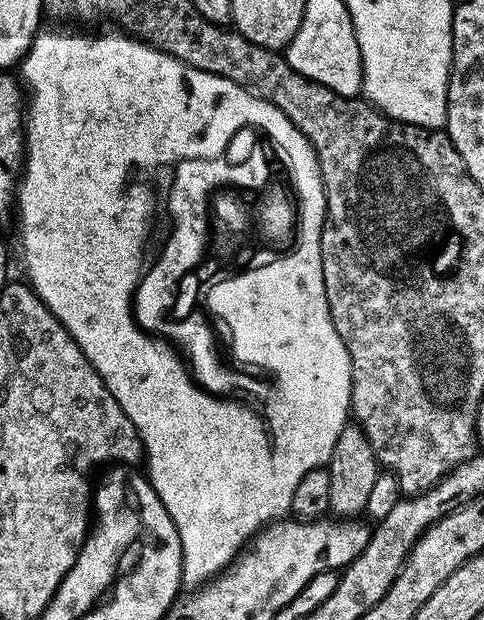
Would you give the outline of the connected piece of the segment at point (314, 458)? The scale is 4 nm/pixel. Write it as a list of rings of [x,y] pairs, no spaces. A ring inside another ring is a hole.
[[[47,29],[40,30],[39,34],[35,36],[35,40],[31,43],[31,48],[27,50],[26,55],[23,56],[21,60],[21,68],[23,67],[23,79],[21,78],[22,86],[25,88],[26,94],[29,98],[25,103],[25,162],[21,172],[21,178],[17,183],[17,215],[19,211],[19,247],[23,250],[23,267],[27,270],[27,276],[25,276],[26,282],[35,291],[36,295],[39,296],[41,300],[54,315],[57,317],[57,321],[61,321],[61,325],[66,331],[71,334],[73,341],[77,341],[77,345],[81,349],[81,353],[85,353],[88,363],[95,372],[100,375],[103,379],[103,384],[109,389],[109,393],[113,393],[113,397],[121,405],[121,409],[129,417],[129,421],[133,421],[133,425],[137,429],[139,434],[139,439],[143,442],[143,454],[145,456],[145,464],[147,463],[147,468],[145,468],[145,474],[148,479],[151,480],[151,487],[157,493],[157,497],[161,497],[161,505],[165,505],[165,509],[169,513],[169,517],[175,523],[175,528],[177,533],[181,537],[181,549],[183,550],[183,583],[189,585],[189,583],[195,583],[191,585],[203,585],[208,581],[215,578],[216,575],[221,571],[227,570],[227,566],[235,560],[235,556],[239,554],[240,550],[247,546],[248,543],[254,539],[257,532],[263,530],[268,523],[275,522],[276,519],[282,519],[291,510],[291,502],[293,501],[293,493],[297,489],[297,485],[301,481],[301,477],[305,477],[305,473],[310,471],[318,471],[324,465],[327,465],[331,459],[331,454],[333,453],[334,445],[337,443],[338,435],[342,433],[343,427],[346,427],[349,423],[349,412],[351,410],[351,362],[349,361],[349,353],[345,349],[345,341],[341,341],[341,337],[337,333],[337,329],[333,329],[333,321],[329,317],[329,301],[325,301],[325,281],[323,280],[323,274],[321,273],[321,229],[323,228],[323,218],[325,217],[325,193],[323,192],[323,182],[321,181],[321,173],[319,172],[319,162],[315,156],[315,150],[312,149],[311,143],[305,136],[301,134],[300,131],[293,125],[293,121],[289,121],[289,117],[285,117],[285,113],[281,113],[279,107],[275,107],[271,104],[268,99],[258,99],[256,95],[247,94],[247,90],[244,87],[239,87],[233,81],[229,81],[225,77],[217,77],[213,73],[205,73],[201,69],[193,69],[189,65],[185,65],[181,61],[174,59],[172,55],[167,55],[164,51],[159,51],[156,47],[150,47],[147,43],[143,42],[141,39],[136,39],[126,33],[118,33],[119,35],[99,35],[94,39],[91,35],[66,35],[63,31],[47,31]],[[261,111],[281,129],[285,129],[287,133],[287,141],[283,141],[279,145],[279,151],[281,151],[281,159],[283,159],[283,167],[281,167],[281,175],[265,175],[265,169],[256,169],[257,164],[252,160],[249,161],[249,168],[244,169],[241,166],[240,169],[225,169],[225,161],[227,161],[227,154],[233,156],[233,149],[241,149],[245,143],[245,135],[242,129],[250,129],[255,121],[259,121],[259,115]],[[192,145],[203,146],[203,151],[193,151]],[[141,169],[147,169],[147,173],[151,173],[153,177],[157,177],[157,183],[159,183],[159,203],[157,203],[157,211],[153,215],[153,219],[147,219],[147,212],[150,210],[150,200],[148,194],[143,191],[143,176],[140,175],[139,171]],[[211,181],[241,181],[243,183],[243,213],[245,213],[245,247],[239,247],[239,251],[225,251],[225,247],[209,233],[209,219],[203,219],[203,203],[205,203],[205,193],[211,189]],[[147,227],[159,231],[161,235],[169,237],[169,239],[187,239],[187,247],[171,247],[169,253],[171,255],[187,255],[187,257],[169,257],[169,259],[187,259],[187,261],[161,261],[161,263],[145,263],[145,265],[139,265],[139,243],[143,243],[143,231],[147,231]],[[299,245],[315,245],[315,287],[303,291],[303,293],[295,293],[295,297],[289,299],[289,303],[281,303],[281,309],[283,311],[275,311],[275,321],[271,319],[271,323],[275,325],[265,325],[267,331],[261,331],[259,333],[259,347],[267,347],[265,349],[265,355],[269,355],[267,359],[261,359],[261,363],[265,367],[260,367],[260,365],[255,363],[248,363],[247,359],[240,359],[238,352],[235,352],[234,339],[229,334],[229,329],[226,327],[215,327],[215,317],[213,317],[213,331],[211,335],[207,333],[207,327],[205,323],[209,319],[201,319],[201,317],[193,317],[193,319],[187,319],[185,325],[191,327],[189,331],[189,337],[193,339],[205,339],[201,341],[199,345],[187,345],[183,343],[183,333],[181,337],[175,337],[171,335],[171,345],[167,345],[165,348],[165,341],[151,341],[144,339],[141,335],[141,331],[145,329],[145,323],[141,323],[141,309],[153,309],[151,311],[151,319],[155,319],[155,301],[169,301],[169,295],[167,293],[173,293],[173,291],[203,291],[205,289],[205,277],[215,277],[215,263],[233,263],[241,269],[247,270],[247,272],[254,272],[255,268],[261,268],[263,265],[271,264],[273,261],[281,261],[283,259],[290,258],[291,255],[298,250]]]

